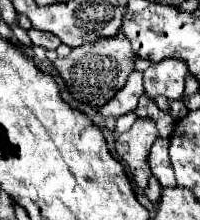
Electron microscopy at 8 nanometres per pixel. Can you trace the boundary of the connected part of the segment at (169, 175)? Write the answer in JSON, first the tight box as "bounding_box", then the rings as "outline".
{"bounding_box":[149,139,175,187],"outline":[[[157,139],[151,147],[151,153],[149,153],[151,173],[159,179],[161,187],[173,187],[175,185],[175,177],[173,177],[171,161],[169,161],[169,155],[167,155],[167,147],[169,147],[169,139]]]}

